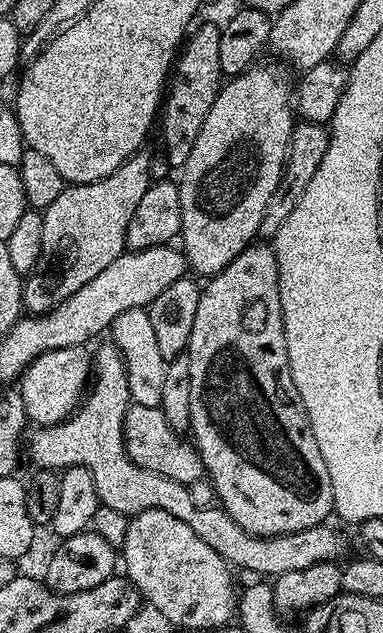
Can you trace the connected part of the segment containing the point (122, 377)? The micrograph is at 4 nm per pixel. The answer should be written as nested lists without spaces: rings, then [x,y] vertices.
[[[105,341],[92,355],[92,377],[90,386],[80,401],[80,406],[72,412],[72,416],[54,424],[53,427],[37,426],[31,432],[26,443],[26,455],[36,462],[35,466],[40,469],[63,469],[66,467],[85,467],[90,469],[90,477],[94,477],[94,485],[98,489],[98,497],[103,506],[110,509],[118,509],[118,513],[129,517],[142,513],[146,509],[162,509],[166,513],[174,513],[178,521],[186,521],[214,553],[228,560],[233,568],[241,567],[244,571],[253,571],[253,576],[269,575],[275,577],[282,573],[294,573],[294,569],[310,569],[310,565],[319,563],[334,563],[343,560],[344,554],[348,551],[348,539],[335,527],[337,524],[332,521],[319,523],[316,527],[295,531],[289,535],[251,535],[249,531],[244,531],[234,517],[230,517],[224,512],[224,508],[219,505],[213,507],[199,507],[196,499],[191,495],[189,488],[178,481],[170,481],[170,477],[162,477],[159,473],[150,473],[150,469],[142,469],[130,461],[130,457],[124,448],[124,414],[132,403],[130,397],[130,385],[126,377],[126,365],[120,351],[115,343]]]

